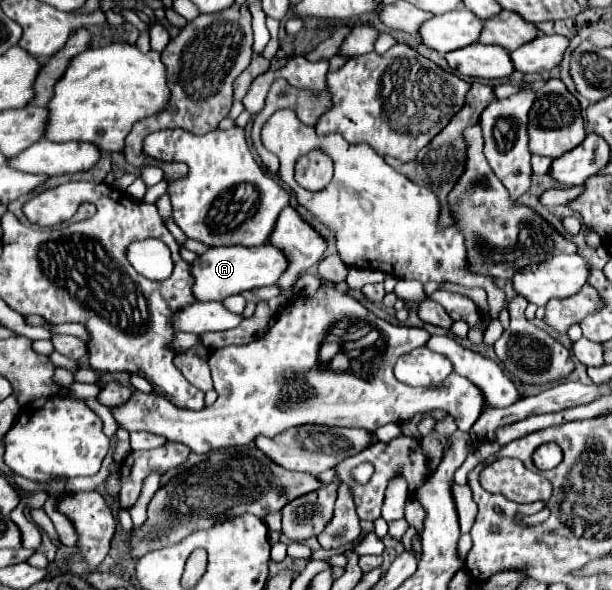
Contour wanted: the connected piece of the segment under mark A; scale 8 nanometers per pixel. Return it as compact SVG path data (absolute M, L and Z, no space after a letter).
M273 244L263 246L219 246L209 248L191 264L195 276L193 294L197 300L225 300L231 294L241 294L245 290L273 286L279 276L287 270L287 256Z

